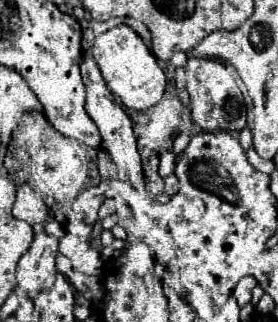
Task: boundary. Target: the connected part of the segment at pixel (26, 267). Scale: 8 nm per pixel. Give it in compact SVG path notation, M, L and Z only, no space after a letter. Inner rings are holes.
M46 231L36 233L30 249L20 257L16 265L16 287L28 295L36 295L42 289L50 289L56 279L56 255L58 239Z

